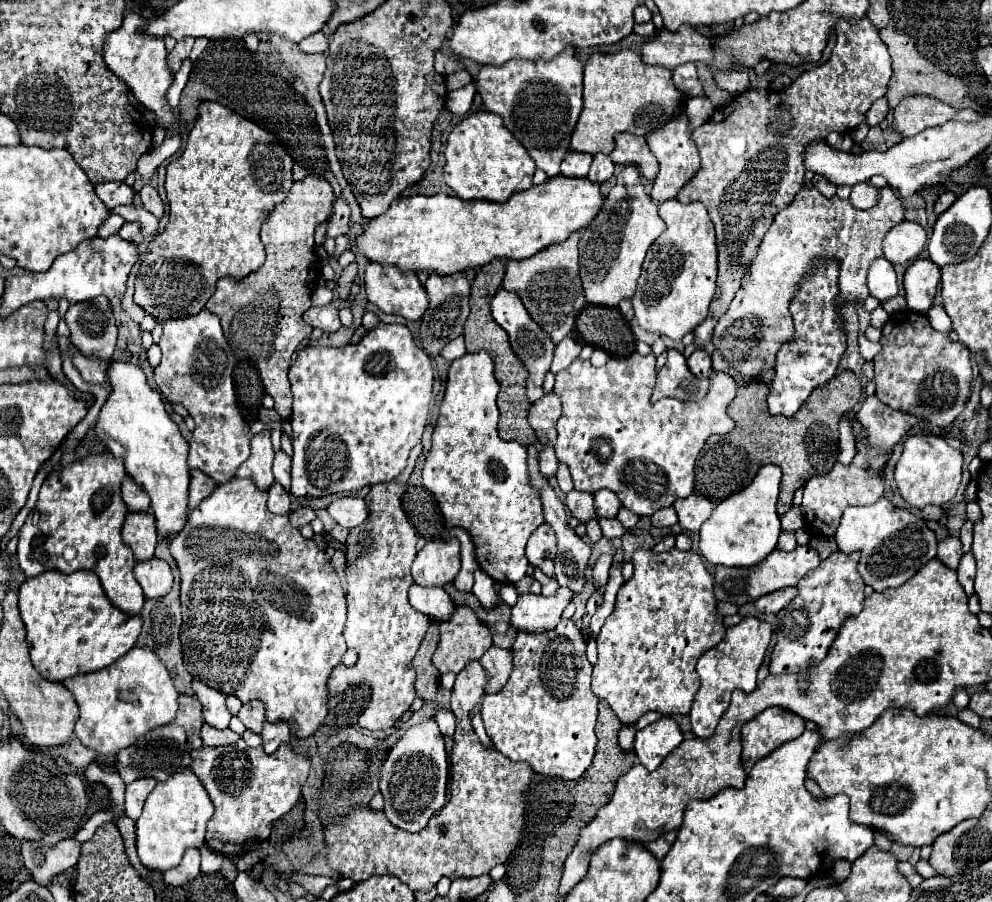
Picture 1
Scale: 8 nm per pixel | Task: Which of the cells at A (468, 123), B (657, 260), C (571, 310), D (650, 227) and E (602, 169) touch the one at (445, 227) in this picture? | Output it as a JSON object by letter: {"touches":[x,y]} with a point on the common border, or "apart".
{"A":{"touches":[489,199]},"B":"apart","C":{"touches":[543,247]},"D":{"touches":[595,217]},"E":{"touches":[593,181]}}

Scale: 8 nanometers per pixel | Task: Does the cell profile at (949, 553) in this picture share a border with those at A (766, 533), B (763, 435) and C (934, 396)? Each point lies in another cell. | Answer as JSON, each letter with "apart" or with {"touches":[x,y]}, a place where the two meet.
{"A":"apart","B":"apart","C":"apart"}

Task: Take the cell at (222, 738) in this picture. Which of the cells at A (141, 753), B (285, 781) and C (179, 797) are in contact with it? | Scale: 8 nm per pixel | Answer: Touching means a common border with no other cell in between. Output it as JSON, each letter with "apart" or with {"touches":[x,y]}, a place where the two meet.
{"A":{"touches":[200,734]},"B":{"touches":[223,745]},"C":"apart"}

